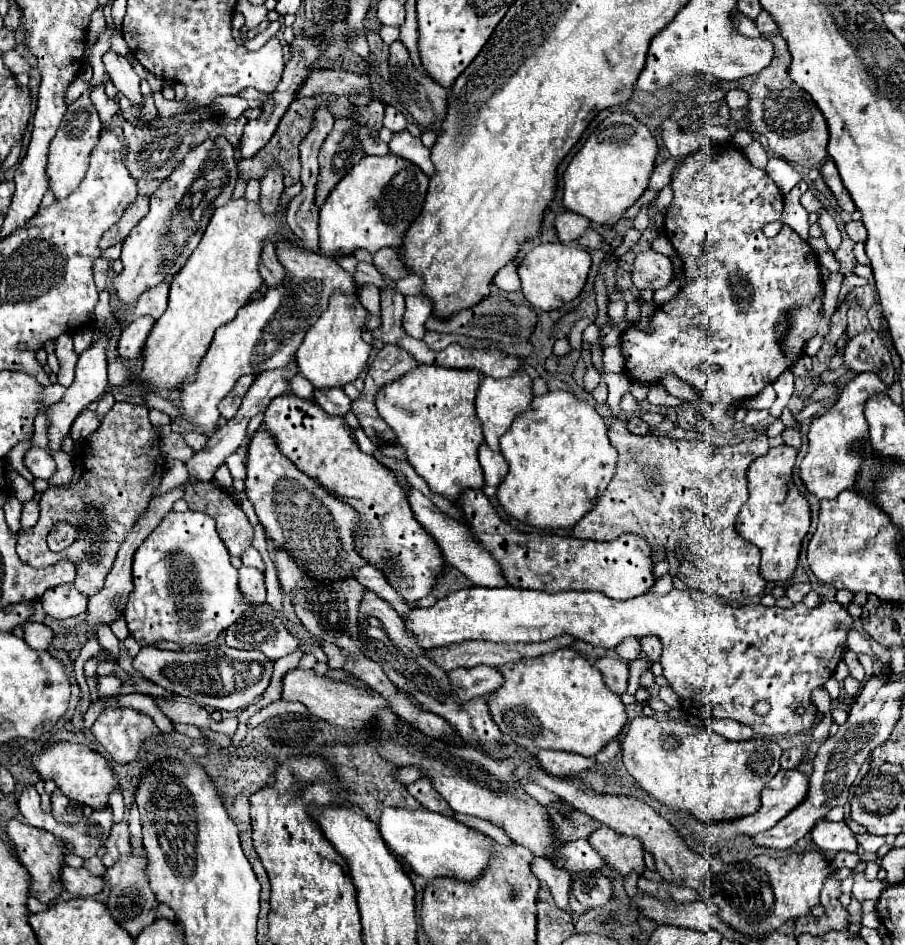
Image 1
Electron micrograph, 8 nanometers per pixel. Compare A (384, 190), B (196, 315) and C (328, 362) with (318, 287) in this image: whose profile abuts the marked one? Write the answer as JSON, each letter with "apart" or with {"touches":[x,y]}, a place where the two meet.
{"A":{"touches":[326,256]},"B":{"touches":[212,341]},"C":{"touches":[320,315]}}

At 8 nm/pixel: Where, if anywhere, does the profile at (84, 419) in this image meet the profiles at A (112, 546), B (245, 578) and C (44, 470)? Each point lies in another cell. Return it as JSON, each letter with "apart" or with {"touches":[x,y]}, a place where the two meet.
{"A":{"touches":[91,432]},"B":"apart","C":"apart"}

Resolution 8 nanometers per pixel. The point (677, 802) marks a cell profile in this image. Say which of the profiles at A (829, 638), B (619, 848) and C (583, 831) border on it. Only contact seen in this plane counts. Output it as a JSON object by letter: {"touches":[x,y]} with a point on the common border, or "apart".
{"A":{"touches":[766,735]},"B":"apart","C":"apart"}

